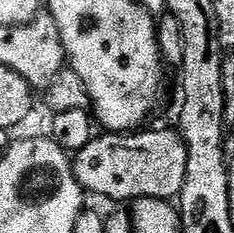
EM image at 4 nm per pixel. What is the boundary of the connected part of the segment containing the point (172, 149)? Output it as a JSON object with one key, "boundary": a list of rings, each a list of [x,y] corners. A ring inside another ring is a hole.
{"boundary":[[[176,129],[102,133],[74,155],[78,182],[90,195],[134,202],[140,198],[173,200],[178,197],[188,170],[188,148]]]}

